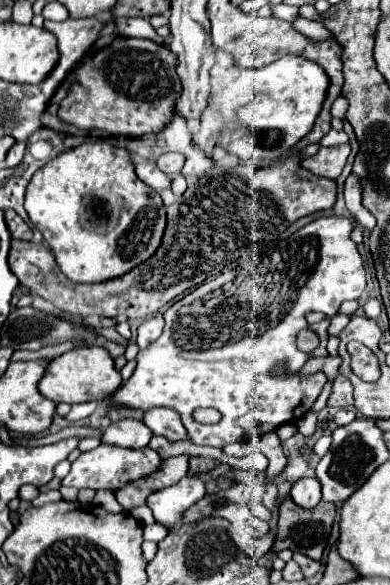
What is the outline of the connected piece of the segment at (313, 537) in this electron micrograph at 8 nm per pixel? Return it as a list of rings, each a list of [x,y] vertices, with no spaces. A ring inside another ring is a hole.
[[[290,497],[284,499],[280,503],[278,533],[276,533],[276,541],[274,541],[272,551],[278,553],[282,549],[292,549],[292,551],[298,551],[298,553],[302,553],[302,555],[306,555],[310,559],[320,561],[320,557],[324,553],[324,547],[328,543],[328,537],[330,537],[330,529],[332,529],[334,517],[336,517],[336,505],[332,505],[332,503],[320,501],[320,505],[314,507],[314,509],[302,509]],[[278,539],[280,539],[280,549],[276,547],[278,545]]]

